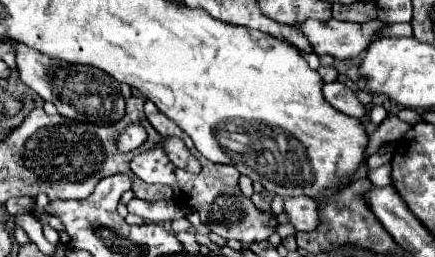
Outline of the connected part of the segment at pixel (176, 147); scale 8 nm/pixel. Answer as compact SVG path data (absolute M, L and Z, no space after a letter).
M171 136L169 140L161 140L161 146L165 148L165 154L173 160L175 166L185 168L187 172L193 172L193 174L201 172L201 164L199 164L199 160L197 160L195 156L191 156L191 152L187 150L187 146L183 144L181 138Z

